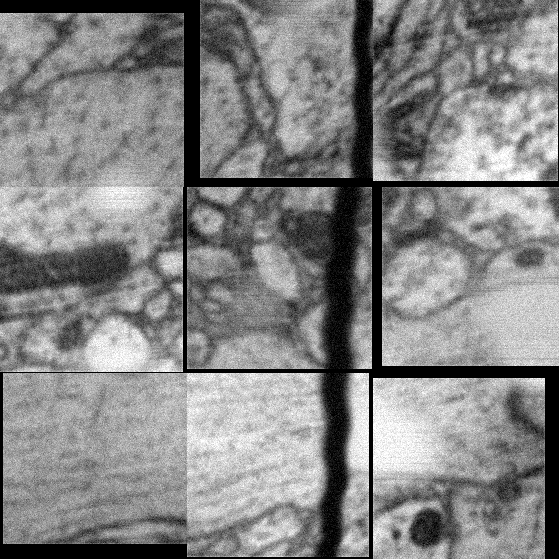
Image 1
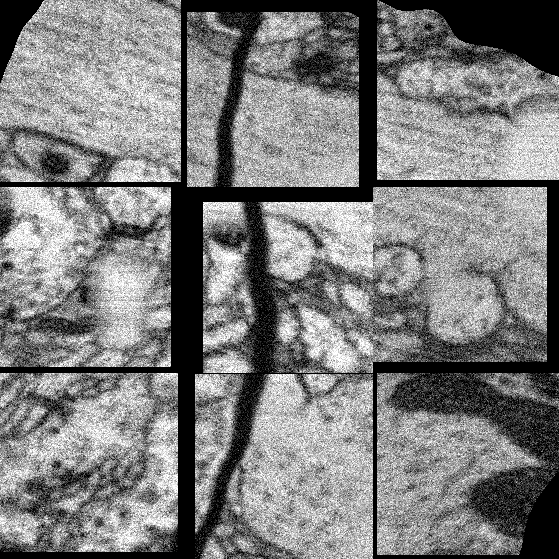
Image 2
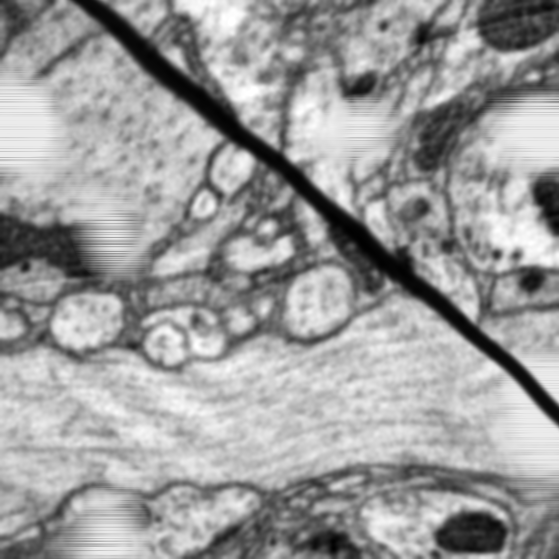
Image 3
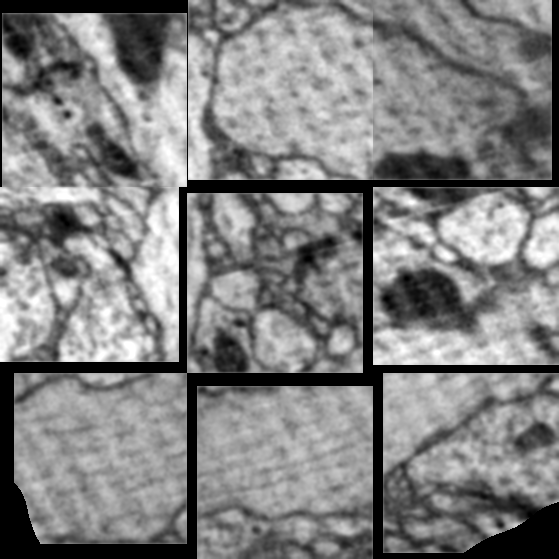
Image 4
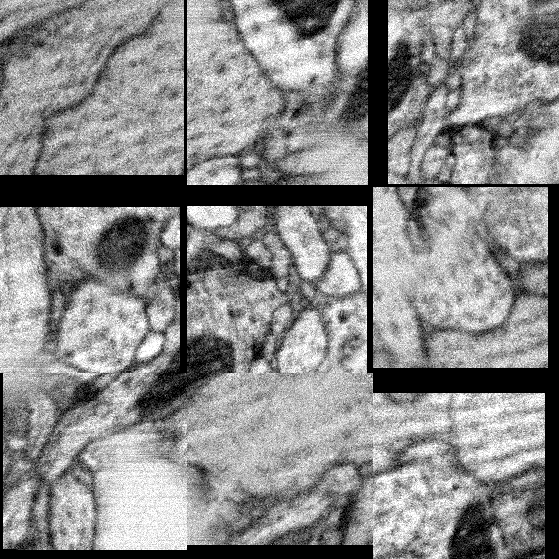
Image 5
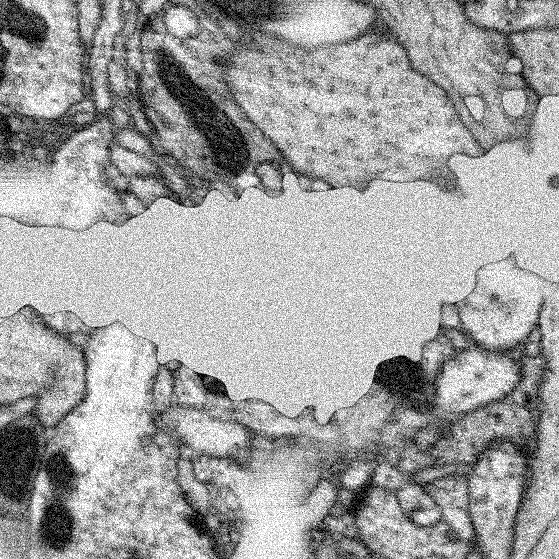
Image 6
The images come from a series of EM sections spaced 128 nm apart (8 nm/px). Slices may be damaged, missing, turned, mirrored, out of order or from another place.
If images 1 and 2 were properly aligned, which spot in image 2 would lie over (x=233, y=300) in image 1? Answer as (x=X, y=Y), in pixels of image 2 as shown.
(x=349, y=317)

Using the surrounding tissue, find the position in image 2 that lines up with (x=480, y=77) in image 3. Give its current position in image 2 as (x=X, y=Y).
(x=13, y=336)

